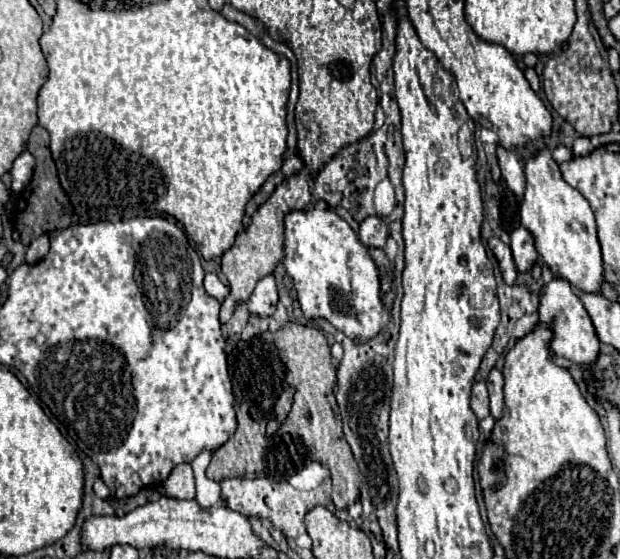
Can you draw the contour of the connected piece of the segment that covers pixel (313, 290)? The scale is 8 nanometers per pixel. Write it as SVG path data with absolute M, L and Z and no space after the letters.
M324 200L316 202L312 208L292 210L284 216L284 268L292 278L294 290L298 292L298 302L302 304L304 318L324 318L336 330L356 340L370 340L372 336L376 336L376 332L380 332L380 328L386 326L390 312L382 304L376 264L370 258L368 250L358 242L356 232L350 228L350 224L334 210L330 210Z

